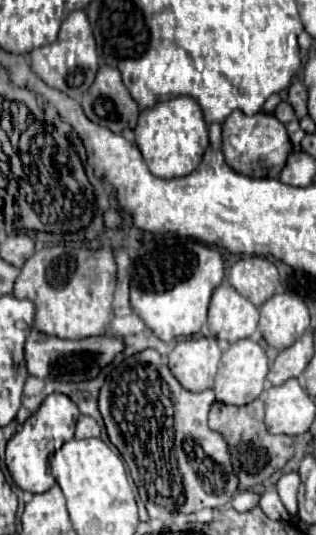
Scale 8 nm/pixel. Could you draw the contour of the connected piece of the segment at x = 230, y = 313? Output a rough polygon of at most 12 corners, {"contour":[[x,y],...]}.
{"contour":[[228,282],[212,294],[208,326],[232,344],[254,334],[258,308]]}

